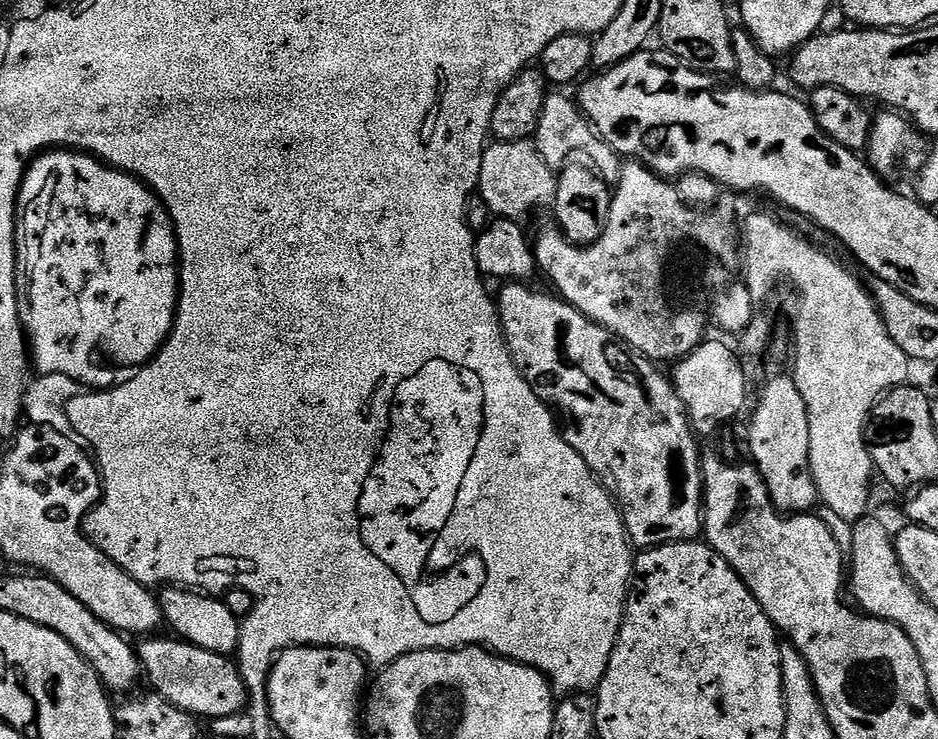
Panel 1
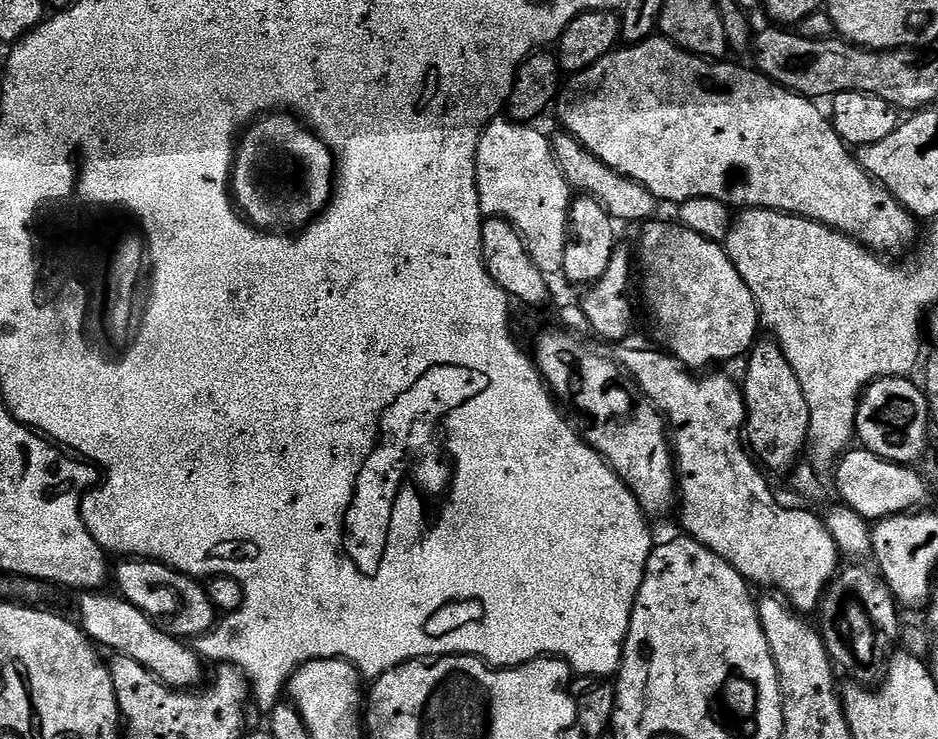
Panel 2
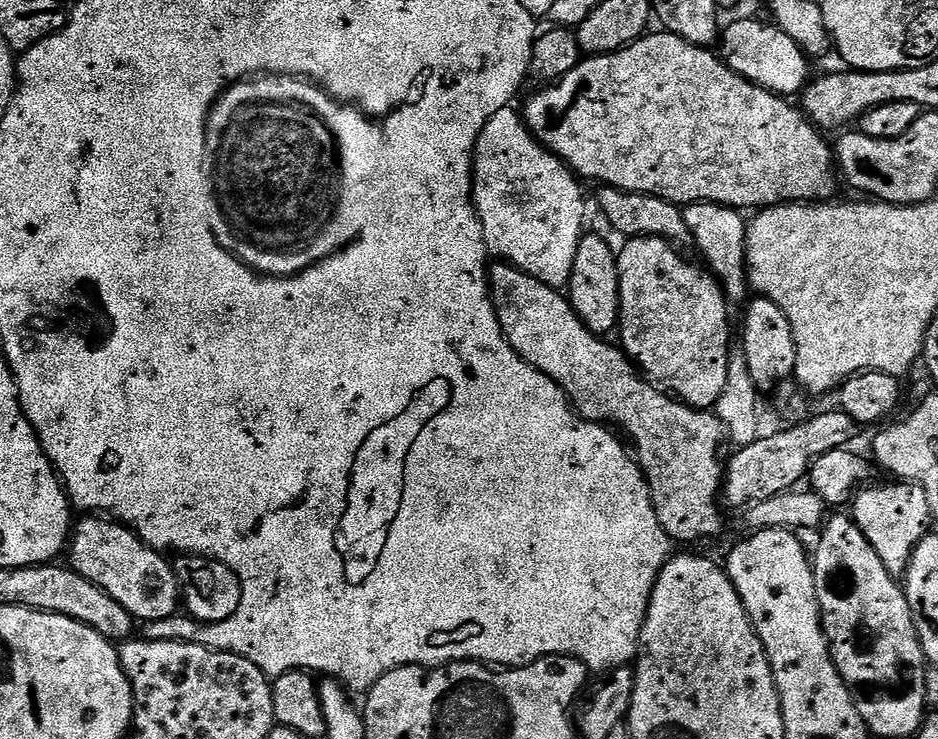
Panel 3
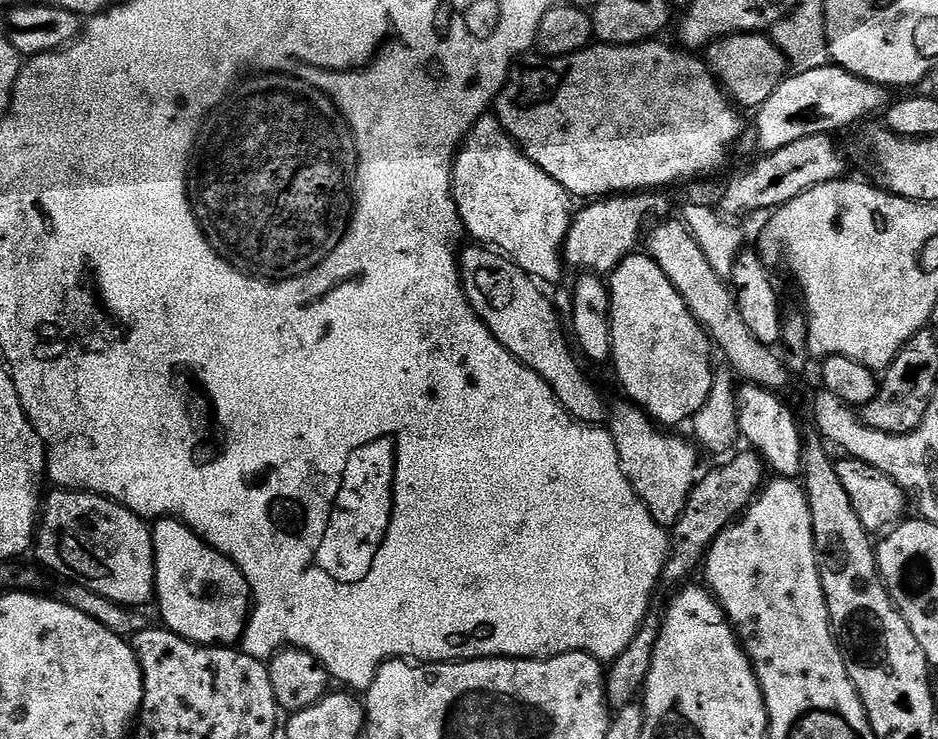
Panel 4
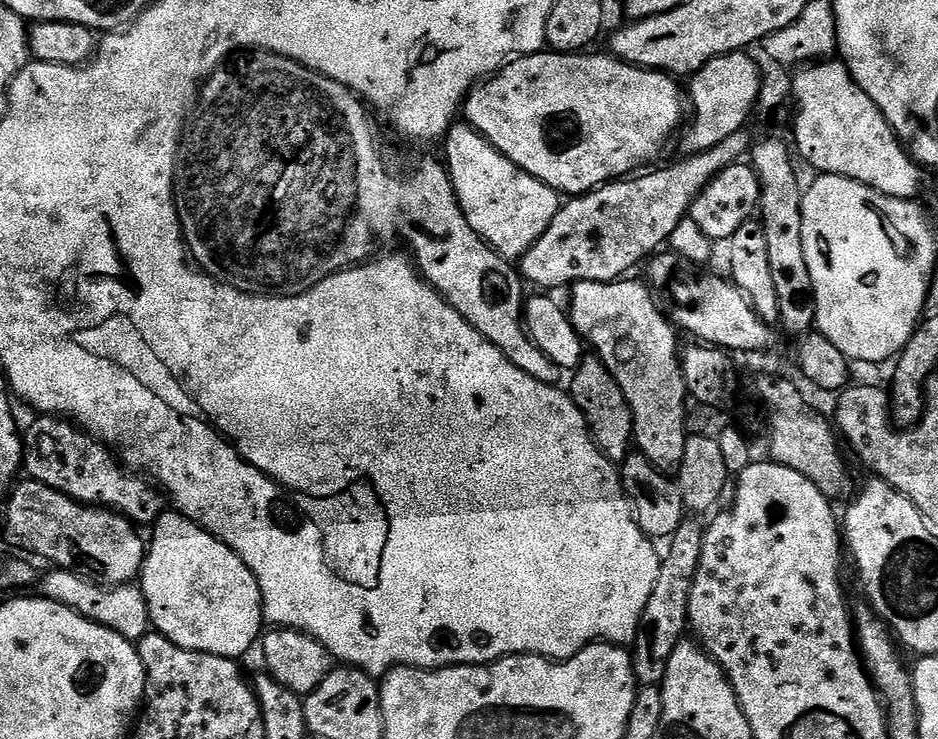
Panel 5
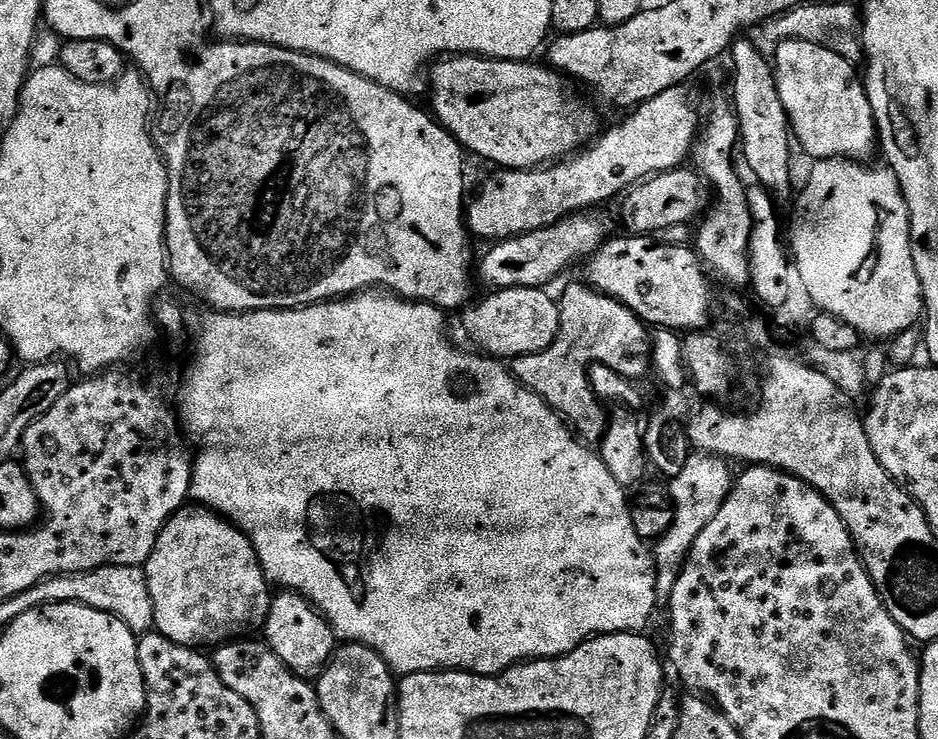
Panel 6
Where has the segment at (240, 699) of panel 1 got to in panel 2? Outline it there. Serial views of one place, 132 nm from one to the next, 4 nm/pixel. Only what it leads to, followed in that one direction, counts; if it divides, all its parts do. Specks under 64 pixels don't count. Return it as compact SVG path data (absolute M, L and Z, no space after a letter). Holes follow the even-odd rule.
M104 590L85 592L76 604L76 612L80 615L79 627L93 644L101 649L109 648L109 653L117 656L134 658L134 662L142 662L146 670L153 672L170 688L192 690L205 679L205 661L183 639L176 639L164 633L152 623L150 617L128 600L116 594L107 596L106 593Z

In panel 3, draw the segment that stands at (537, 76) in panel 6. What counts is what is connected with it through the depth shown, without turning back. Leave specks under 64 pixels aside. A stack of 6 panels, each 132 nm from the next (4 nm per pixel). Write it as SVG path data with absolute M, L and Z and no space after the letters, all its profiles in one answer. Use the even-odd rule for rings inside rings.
M656 30L645 34L632 44L627 44L622 50L608 52L604 56L588 56L581 59L565 76L549 83L541 92L536 92L528 100L528 105L522 108L525 124L532 135L553 152L559 160L564 161L577 177L588 180L601 180L601 185L610 188L620 188L623 192L641 192L647 196L657 196L669 200L671 204L685 205L698 202L714 202L722 206L730 206L741 210L763 210L775 208L777 204L791 204L793 202L828 202L836 192L838 176L834 171L834 152L823 140L815 124L804 115L799 107L791 108L785 97L777 96L775 92L768 92L757 84L751 84L742 78L715 51L708 48L698 48L694 44L687 44L673 32Z

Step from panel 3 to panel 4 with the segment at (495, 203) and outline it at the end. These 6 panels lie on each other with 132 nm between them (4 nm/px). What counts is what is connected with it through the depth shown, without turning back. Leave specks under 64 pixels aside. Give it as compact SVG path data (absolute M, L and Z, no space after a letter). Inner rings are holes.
M485 114L471 121L468 135L463 137L456 161L452 163L452 204L460 215L464 228L473 236L477 245L493 249L507 256L522 271L537 282L556 284L566 273L564 239L572 225L574 197L546 170L530 159L520 145L508 135L495 115Z

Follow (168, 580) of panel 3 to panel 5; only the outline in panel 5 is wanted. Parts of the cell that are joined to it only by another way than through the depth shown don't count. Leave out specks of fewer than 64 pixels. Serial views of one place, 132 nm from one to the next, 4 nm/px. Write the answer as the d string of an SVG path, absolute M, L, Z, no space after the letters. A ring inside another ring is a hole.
M31 478L17 481L9 491L4 518L8 543L52 562L61 571L78 573L105 587L135 581L144 565L146 542L123 513L89 506Z

